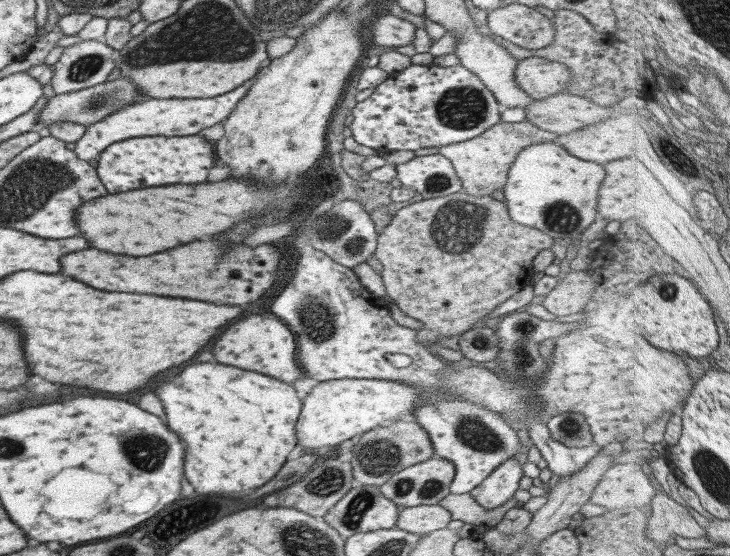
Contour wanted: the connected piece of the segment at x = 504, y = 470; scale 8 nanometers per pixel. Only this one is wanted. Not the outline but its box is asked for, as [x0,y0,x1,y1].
[469,457,524,510]

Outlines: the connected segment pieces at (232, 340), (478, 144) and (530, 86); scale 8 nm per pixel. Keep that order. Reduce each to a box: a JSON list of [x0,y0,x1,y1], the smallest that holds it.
[[212,314,305,382],[438,120,557,196],[514,57,570,99]]

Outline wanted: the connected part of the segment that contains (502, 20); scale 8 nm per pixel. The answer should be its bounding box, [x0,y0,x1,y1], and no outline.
[487,4,555,49]

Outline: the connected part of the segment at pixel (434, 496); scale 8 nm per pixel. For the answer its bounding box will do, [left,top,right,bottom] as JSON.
[380,456,455,508]

